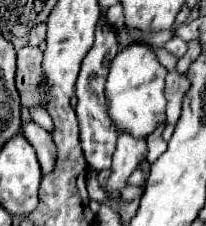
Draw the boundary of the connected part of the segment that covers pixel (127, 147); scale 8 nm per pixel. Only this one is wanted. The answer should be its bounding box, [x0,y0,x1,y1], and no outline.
[104,133,148,195]

